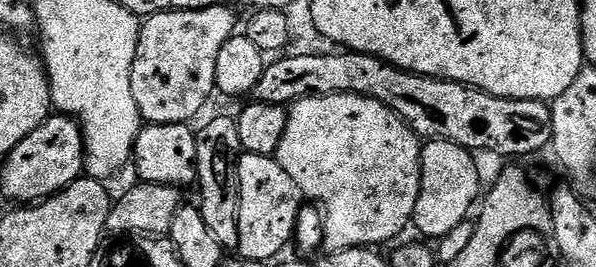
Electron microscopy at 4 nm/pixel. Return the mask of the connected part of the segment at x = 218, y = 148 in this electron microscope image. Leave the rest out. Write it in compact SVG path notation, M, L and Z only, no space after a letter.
M232 115L217 116L197 132L197 182L201 188L199 207L207 230L215 234L219 246L236 250L239 246L239 202L237 201L237 161L241 159L237 121Z

